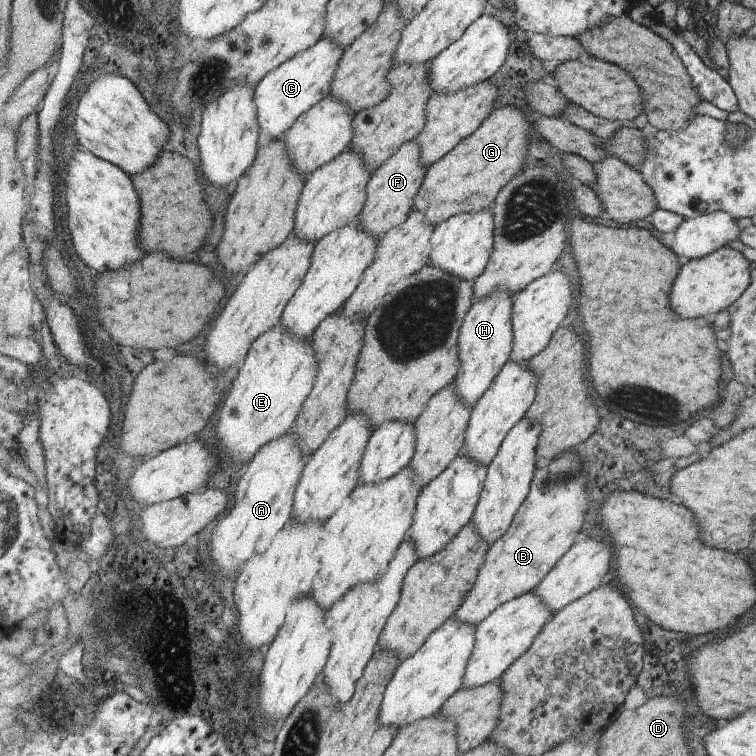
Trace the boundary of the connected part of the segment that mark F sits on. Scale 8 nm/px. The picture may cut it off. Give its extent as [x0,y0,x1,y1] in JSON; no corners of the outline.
[357,139,427,239]

